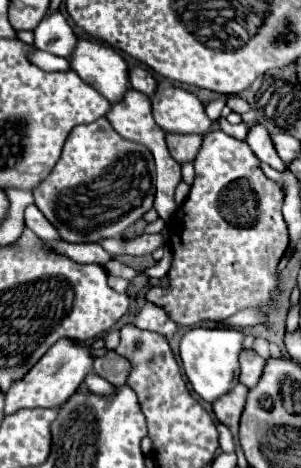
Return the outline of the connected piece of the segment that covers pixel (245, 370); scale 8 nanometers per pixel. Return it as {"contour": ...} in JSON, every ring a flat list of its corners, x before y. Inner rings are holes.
{"contour":[[244,349,240,353,240,383,246,387,256,387,256,381,260,381,260,375,264,371,264,361,266,359,252,349]]}

